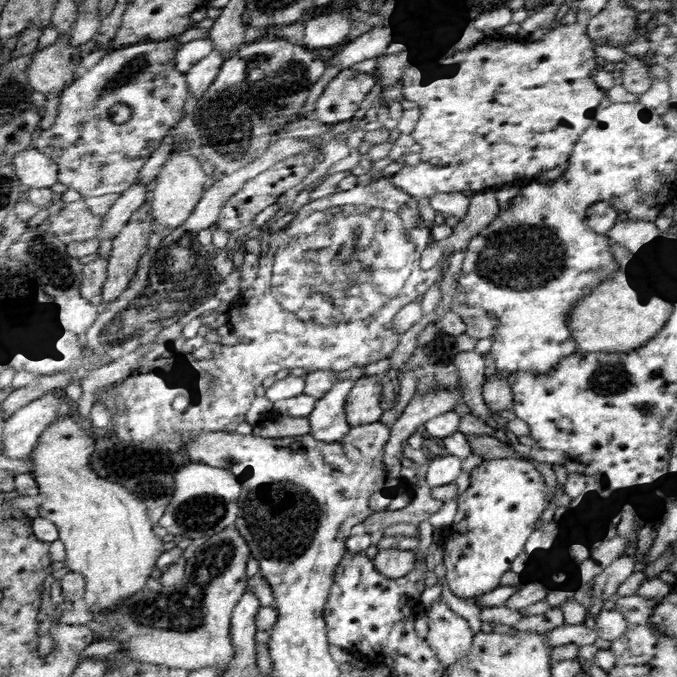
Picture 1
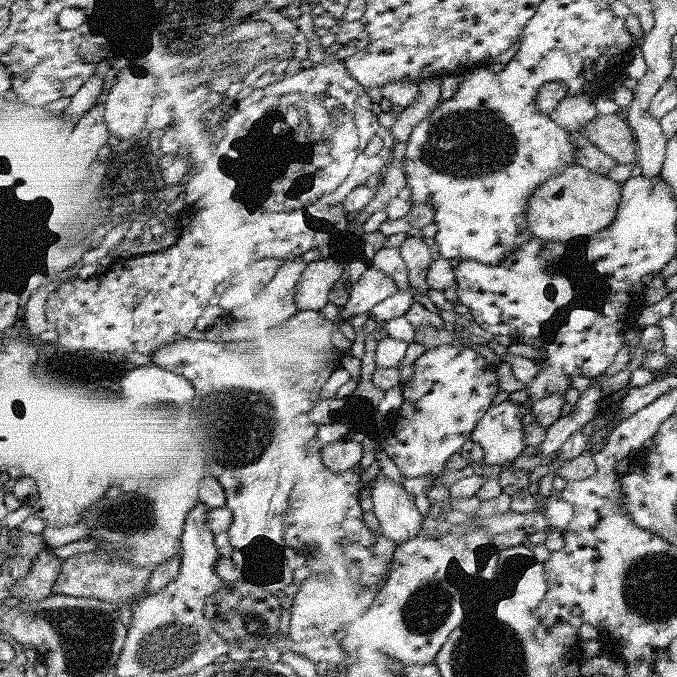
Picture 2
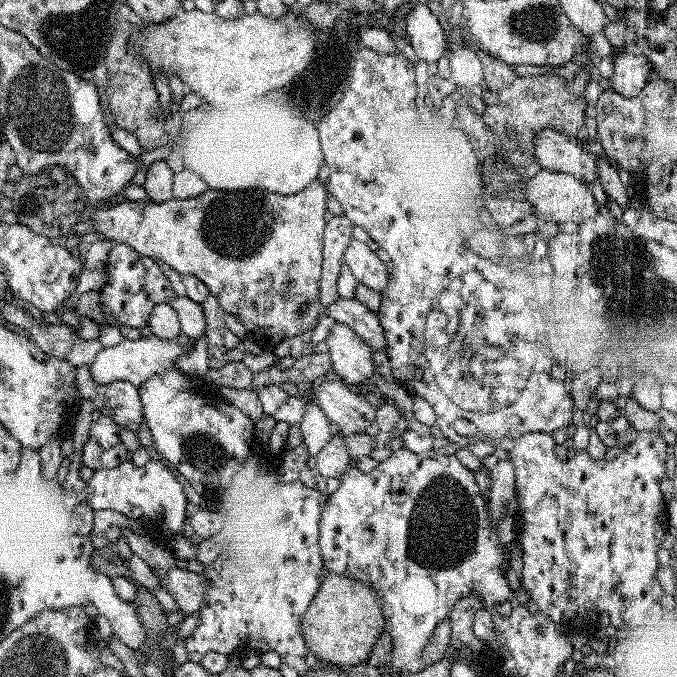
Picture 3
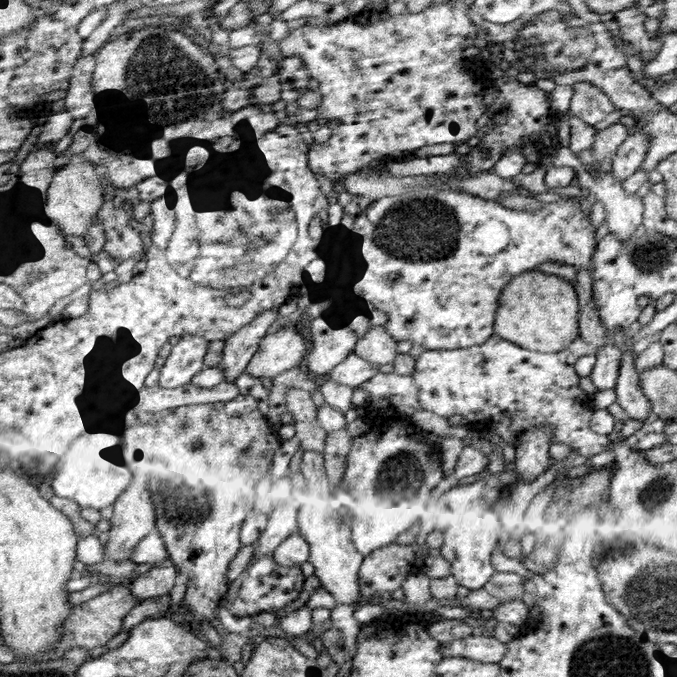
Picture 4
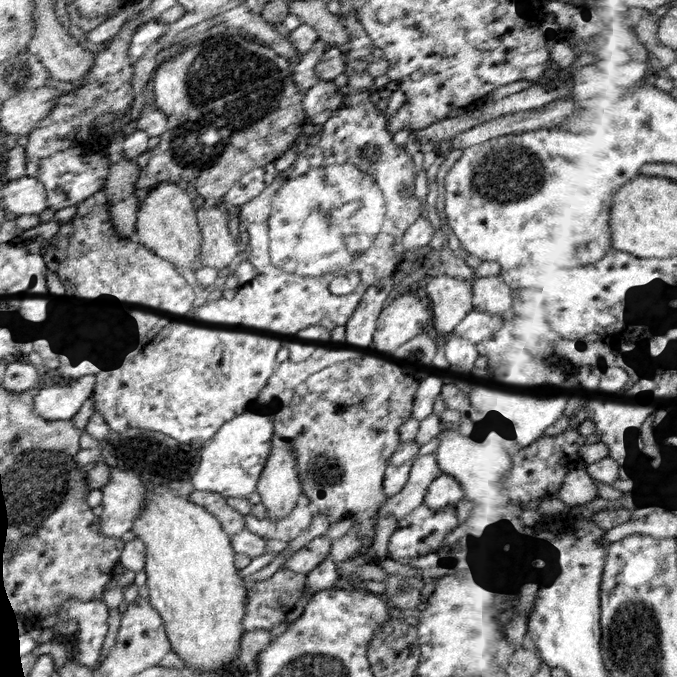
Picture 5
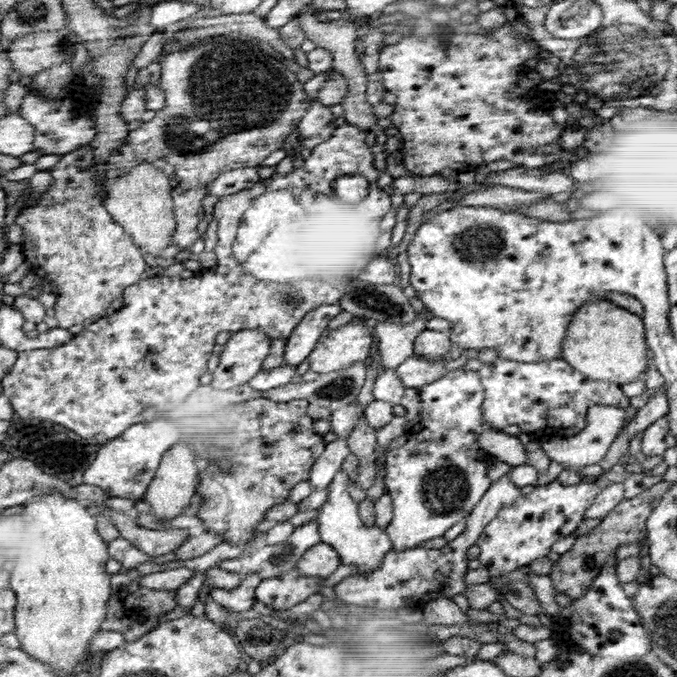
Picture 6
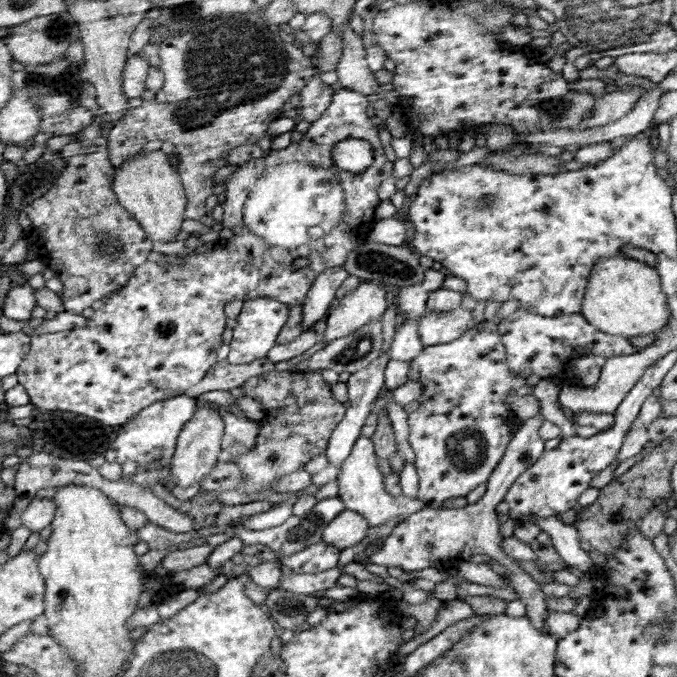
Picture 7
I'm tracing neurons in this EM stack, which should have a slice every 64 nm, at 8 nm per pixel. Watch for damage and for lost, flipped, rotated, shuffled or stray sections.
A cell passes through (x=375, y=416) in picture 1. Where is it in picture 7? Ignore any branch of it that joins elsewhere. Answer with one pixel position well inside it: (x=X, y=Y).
(x=367, y=303)

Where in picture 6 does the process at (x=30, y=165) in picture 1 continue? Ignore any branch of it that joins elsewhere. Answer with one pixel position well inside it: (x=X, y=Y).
(x=13, y=136)

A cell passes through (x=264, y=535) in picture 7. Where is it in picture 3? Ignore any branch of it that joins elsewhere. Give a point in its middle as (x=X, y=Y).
(x=192, y=322)

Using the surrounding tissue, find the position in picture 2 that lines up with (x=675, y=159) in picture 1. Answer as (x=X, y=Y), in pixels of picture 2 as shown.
(x=619, y=43)

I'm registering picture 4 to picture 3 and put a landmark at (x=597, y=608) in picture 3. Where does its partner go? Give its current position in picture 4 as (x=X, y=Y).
(x=464, y=61)

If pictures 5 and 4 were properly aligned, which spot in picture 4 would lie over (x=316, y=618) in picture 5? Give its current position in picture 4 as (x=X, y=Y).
(x=142, y=645)

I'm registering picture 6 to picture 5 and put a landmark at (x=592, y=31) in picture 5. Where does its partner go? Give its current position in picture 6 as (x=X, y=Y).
(x=595, y=130)

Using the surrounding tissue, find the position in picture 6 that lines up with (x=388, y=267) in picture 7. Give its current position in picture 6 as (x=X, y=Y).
(x=378, y=303)

